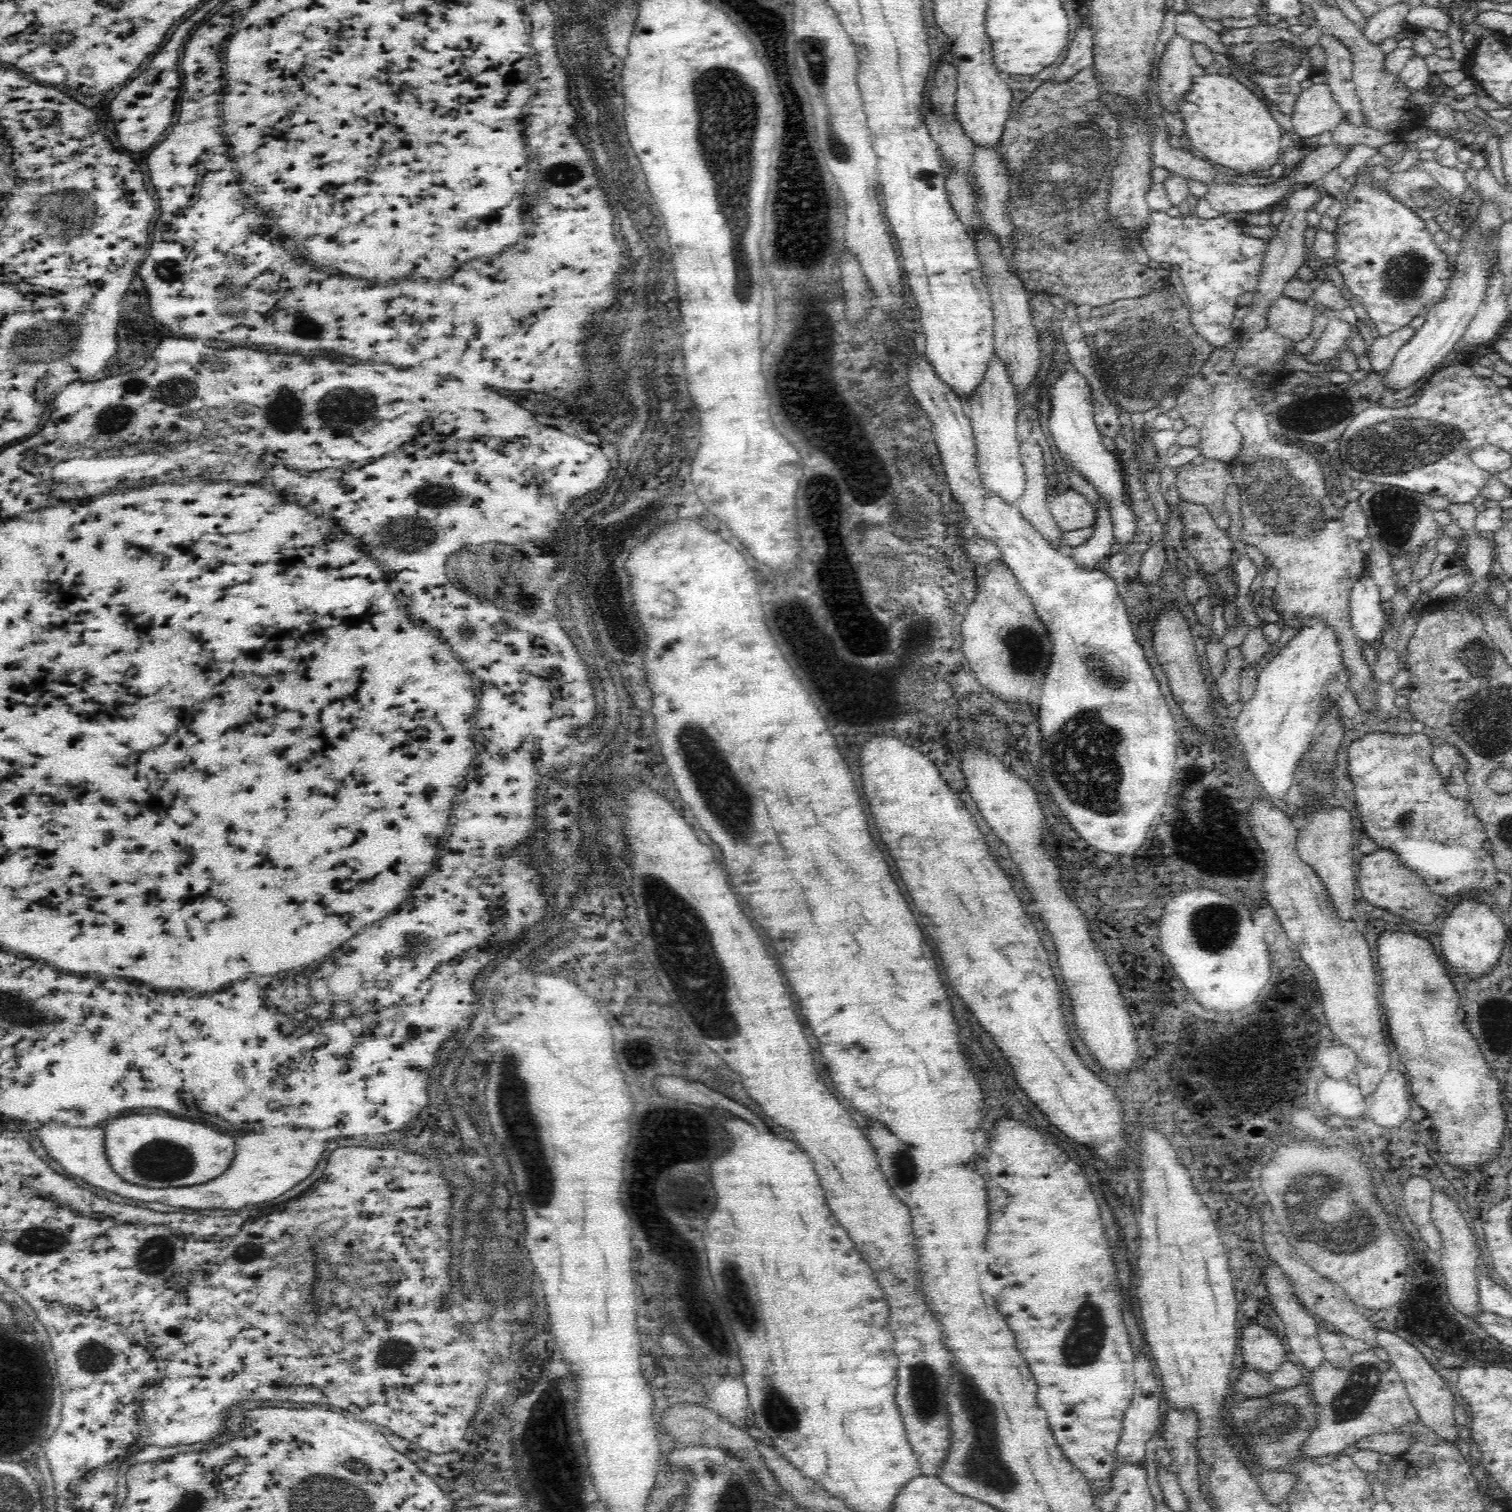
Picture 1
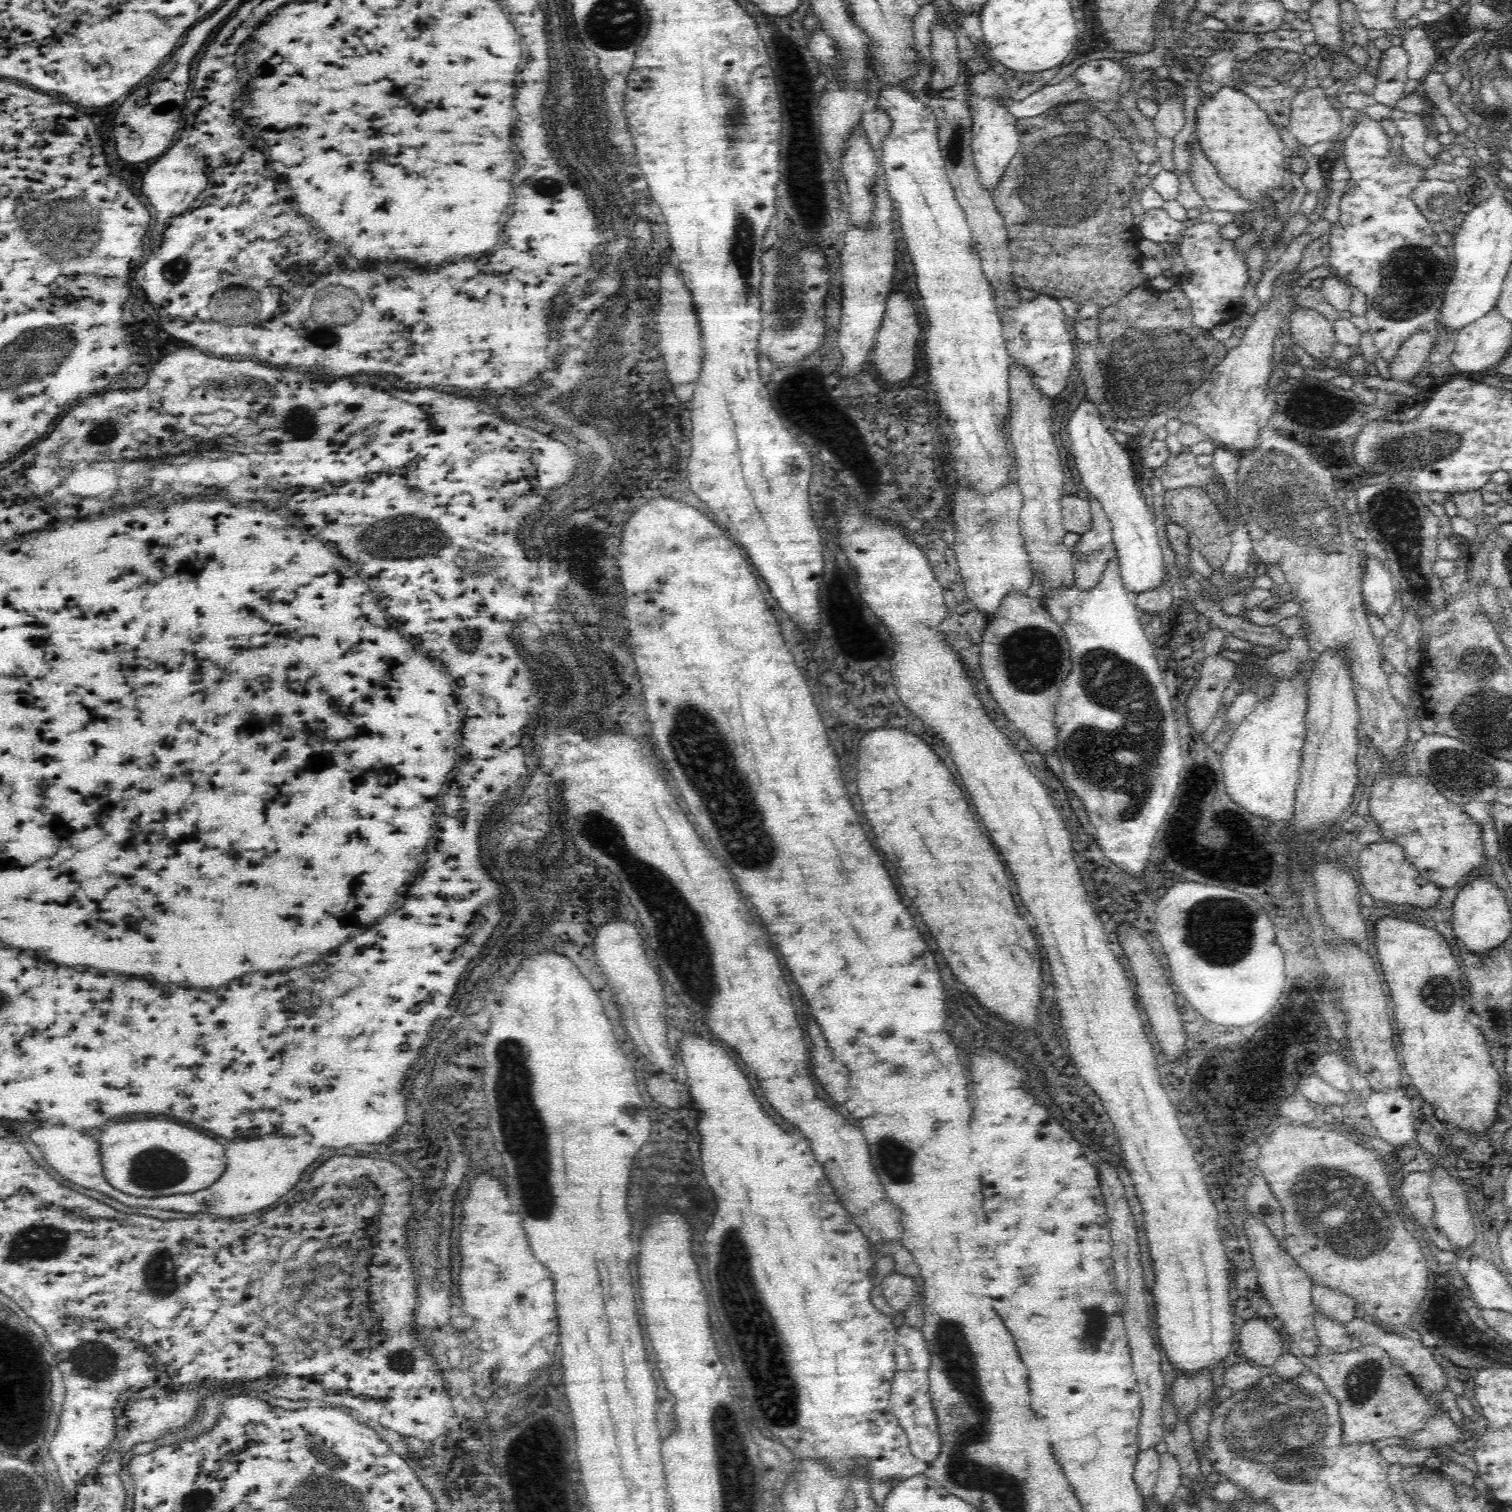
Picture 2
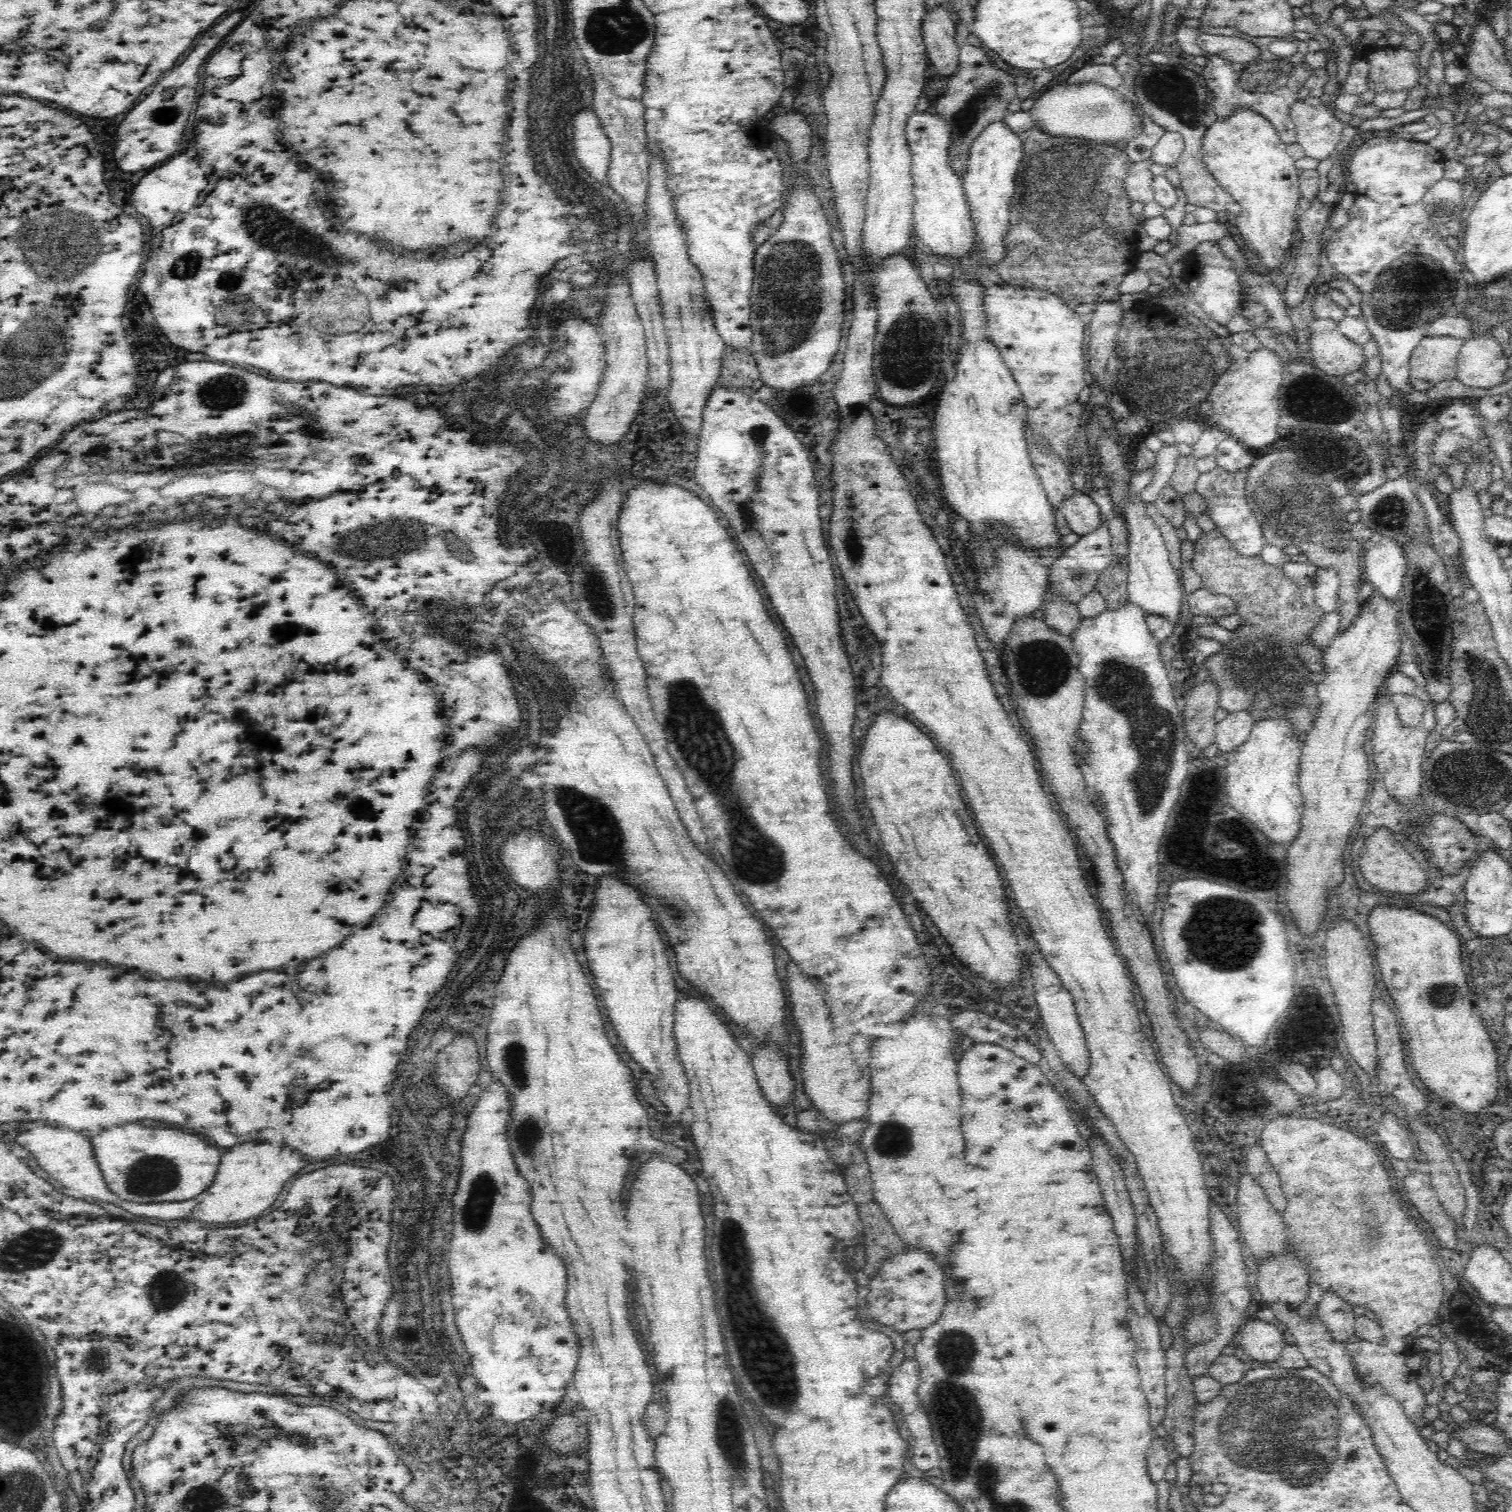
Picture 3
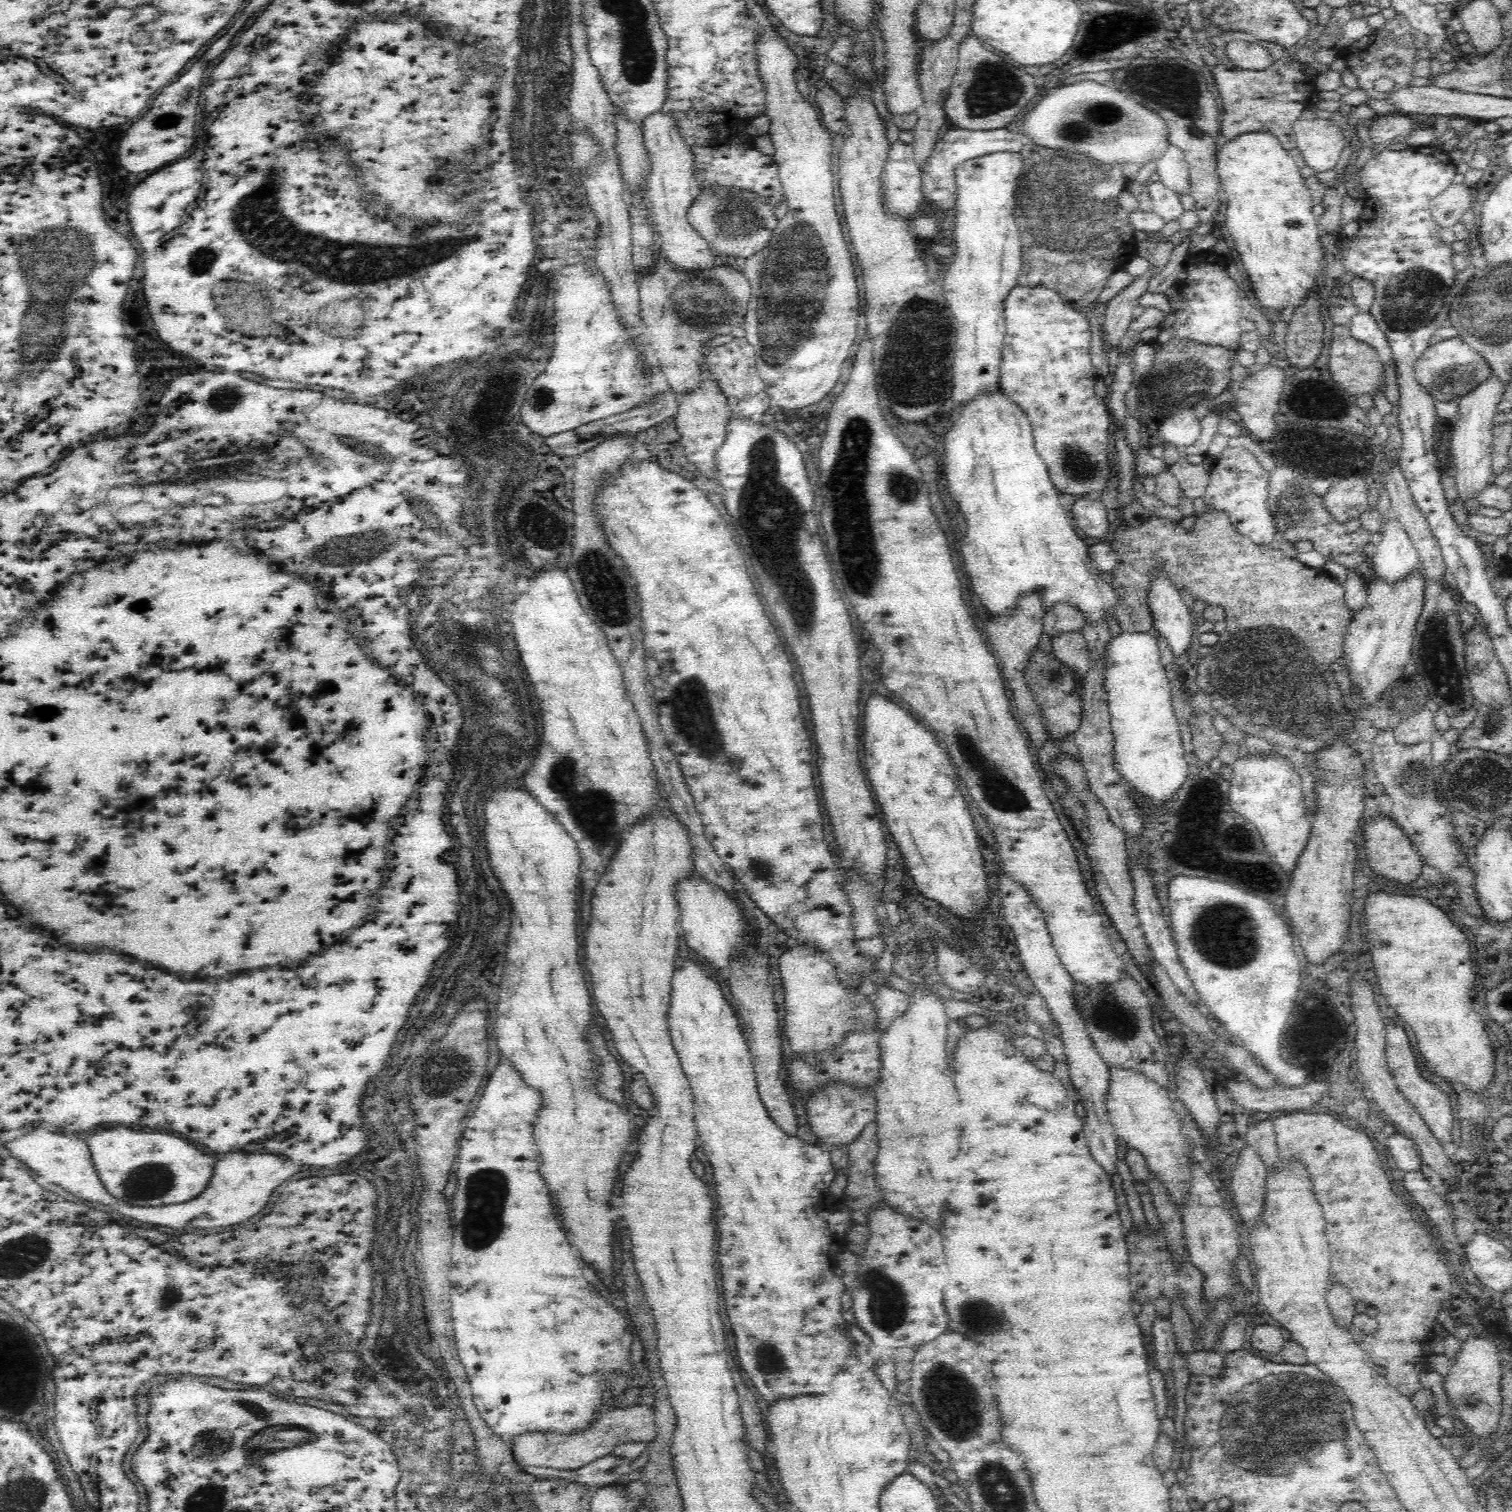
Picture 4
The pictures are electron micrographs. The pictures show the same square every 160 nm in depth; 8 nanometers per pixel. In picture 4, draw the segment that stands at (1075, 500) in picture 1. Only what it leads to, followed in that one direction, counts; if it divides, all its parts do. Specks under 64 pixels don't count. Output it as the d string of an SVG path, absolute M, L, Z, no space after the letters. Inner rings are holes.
M1080 497L1070 510L1074 523L1092 541L1104 540L1108 534L1108 513L1098 497Z

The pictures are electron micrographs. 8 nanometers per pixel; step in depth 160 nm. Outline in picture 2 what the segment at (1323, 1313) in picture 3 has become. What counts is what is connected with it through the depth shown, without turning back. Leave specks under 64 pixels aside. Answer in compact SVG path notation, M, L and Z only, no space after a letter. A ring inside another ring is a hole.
M1321 1310L1315 1312L1315 1327L1320 1345L1327 1346L1336 1352L1346 1352L1350 1349L1353 1339L1348 1334L1347 1326L1344 1322L1338 1322L1328 1318Z

